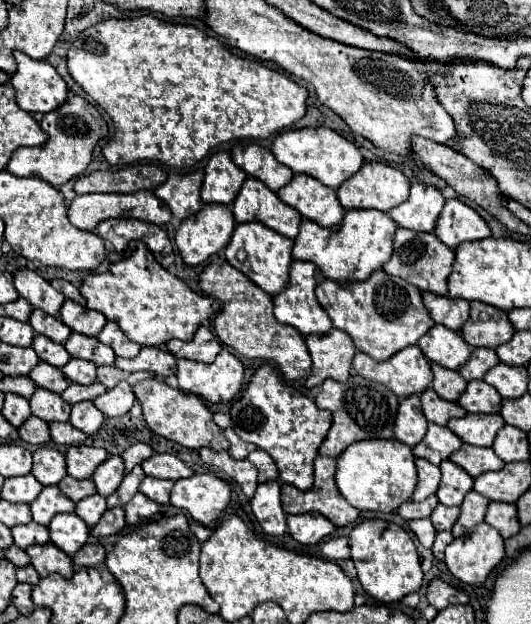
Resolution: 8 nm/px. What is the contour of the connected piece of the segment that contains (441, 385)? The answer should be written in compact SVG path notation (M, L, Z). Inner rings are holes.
M431 363L431 371L435 375L435 379L433 379L433 391L441 399L445 399L445 401L457 401L459 395L465 391L467 381L457 371L445 369L445 367L437 365L437 363Z

